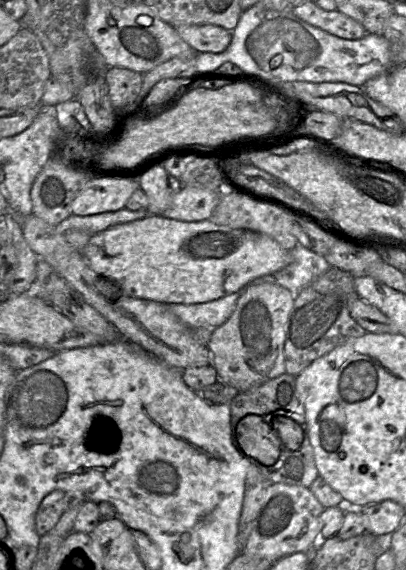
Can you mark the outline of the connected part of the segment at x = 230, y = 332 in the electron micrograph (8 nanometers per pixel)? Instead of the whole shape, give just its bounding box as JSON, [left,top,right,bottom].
[207,283,293,393]

